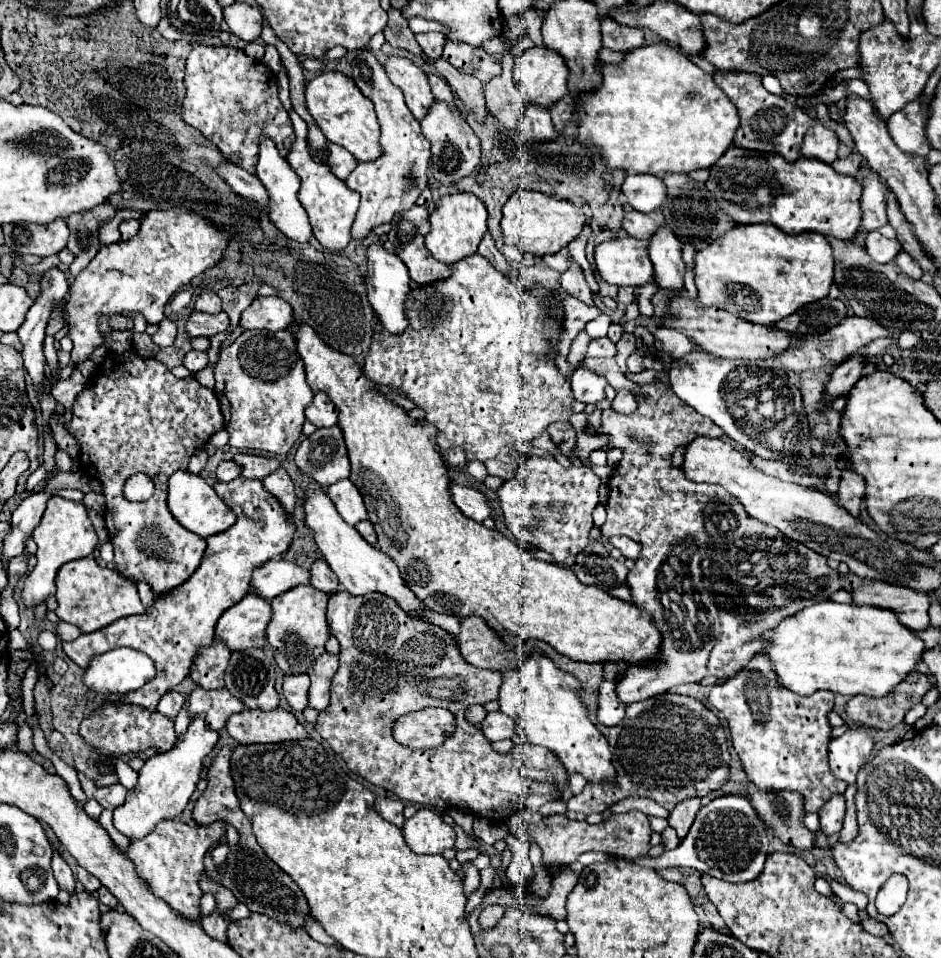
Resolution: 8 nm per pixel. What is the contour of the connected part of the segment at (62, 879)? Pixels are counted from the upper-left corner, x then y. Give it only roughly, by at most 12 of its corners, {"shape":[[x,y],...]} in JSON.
{"shape":[[54,851],[52,871],[60,889],[74,893],[74,873]]}

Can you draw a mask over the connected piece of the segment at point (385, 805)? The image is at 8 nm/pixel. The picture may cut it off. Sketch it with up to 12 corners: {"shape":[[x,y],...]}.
{"shape":[[376,799],[376,811],[396,827],[404,827],[404,803]]}

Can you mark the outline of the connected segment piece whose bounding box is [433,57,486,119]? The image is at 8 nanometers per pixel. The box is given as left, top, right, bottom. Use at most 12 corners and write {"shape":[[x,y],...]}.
{"shape":[[441,57],[435,69],[466,103],[476,119],[484,119],[482,81],[460,73]]}

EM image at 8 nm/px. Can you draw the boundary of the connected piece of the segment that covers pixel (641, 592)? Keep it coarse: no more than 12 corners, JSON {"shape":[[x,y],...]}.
{"shape":[[660,383],[600,433],[626,453],[602,535],[662,635],[624,703],[734,677],[842,589],[822,555],[688,481],[722,429]]}

